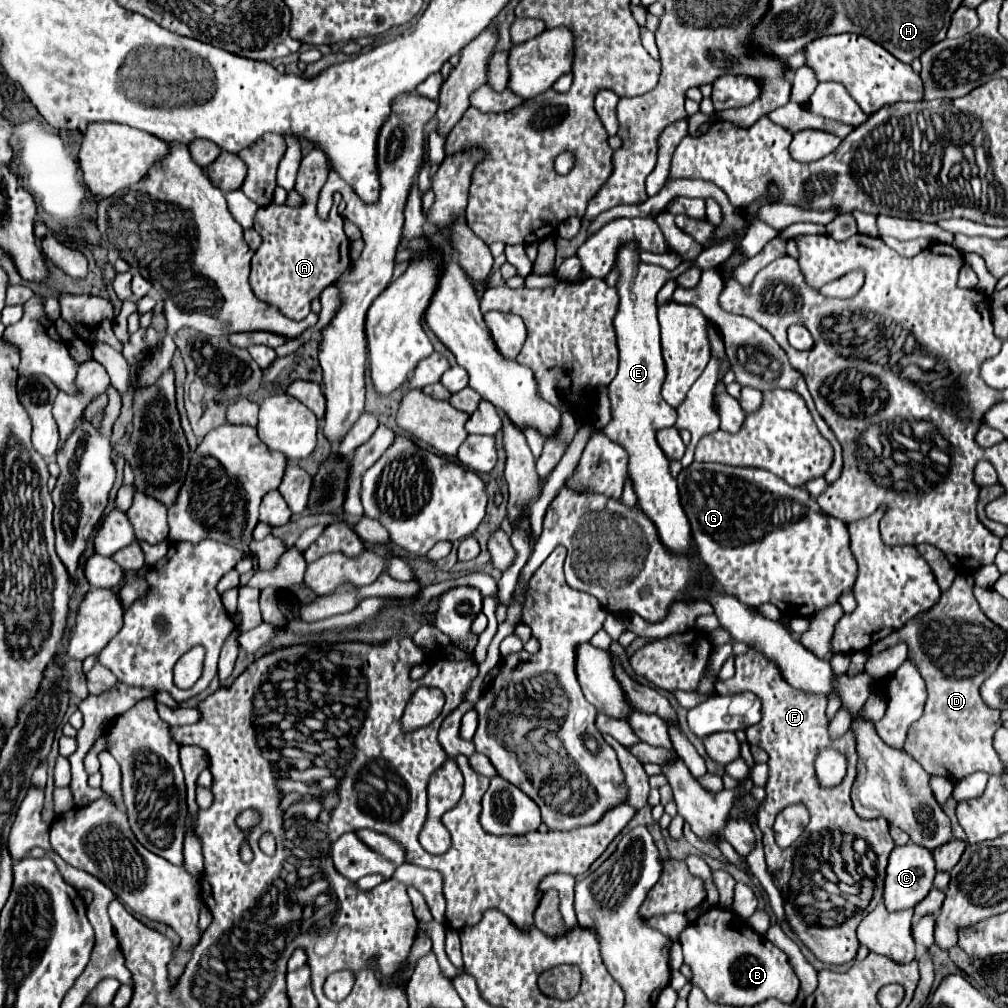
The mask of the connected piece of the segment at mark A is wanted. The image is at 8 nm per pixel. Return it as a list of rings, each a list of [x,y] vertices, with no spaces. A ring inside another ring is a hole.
[[[312,149],[302,159],[300,169],[298,169],[298,177],[296,177],[296,185],[294,185],[294,189],[304,199],[302,205],[298,205],[298,207],[266,205],[266,207],[260,207],[256,211],[256,215],[254,215],[254,229],[260,233],[262,245],[258,247],[258,251],[252,257],[250,287],[258,295],[260,301],[266,301],[268,305],[278,307],[280,313],[284,313],[288,319],[294,319],[294,321],[302,321],[310,313],[310,301],[316,299],[324,287],[332,285],[336,281],[336,275],[340,275],[340,271],[344,271],[344,267],[349,267],[352,262],[350,258],[350,241],[348,241],[348,237],[346,237],[345,231],[342,229],[344,218],[338,212],[342,195],[334,193],[334,207],[330,211],[328,221],[322,221],[316,215],[318,193],[324,187],[326,177],[328,177],[328,165],[324,163],[324,155],[320,155],[320,151],[316,151],[316,149]]]

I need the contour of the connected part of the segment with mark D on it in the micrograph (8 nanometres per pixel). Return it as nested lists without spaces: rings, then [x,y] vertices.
[[[957,575],[952,587],[942,593],[934,607],[912,617],[900,631],[888,635],[870,651],[876,655],[898,643],[908,645],[908,659],[926,681],[928,701],[922,717],[910,726],[903,749],[926,773],[950,779],[962,779],[974,771],[1004,771],[992,747],[992,735],[1000,727],[1000,711],[990,709],[978,689],[998,667],[1006,651],[1006,633],[978,609],[973,577],[966,576]]]

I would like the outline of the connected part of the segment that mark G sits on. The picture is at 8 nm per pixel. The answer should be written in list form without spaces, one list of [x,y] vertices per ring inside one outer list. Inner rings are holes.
[[[692,463],[690,467],[682,469],[680,475],[676,477],[678,481],[678,491],[680,491],[680,501],[682,507],[686,511],[686,517],[690,521],[692,527],[692,535],[694,541],[698,545],[698,555],[702,559],[702,563],[708,567],[708,571],[714,575],[714,579],[718,581],[718,585],[726,591],[730,591],[732,595],[736,595],[738,599],[742,599],[748,605],[762,605],[762,603],[774,603],[784,615],[800,615],[800,617],[808,617],[814,615],[818,609],[836,603],[838,595],[844,591],[850,591],[854,581],[856,581],[856,573],[858,573],[858,563],[850,551],[850,537],[848,537],[848,529],[844,523],[840,523],[840,519],[836,517],[828,517],[820,505],[816,503],[816,499],[812,499],[812,495],[802,487],[790,487],[788,483],[784,483],[780,477],[776,477],[774,473],[766,471],[766,469],[758,469],[758,467],[732,467],[732,465],[722,465],[722,463]]]

